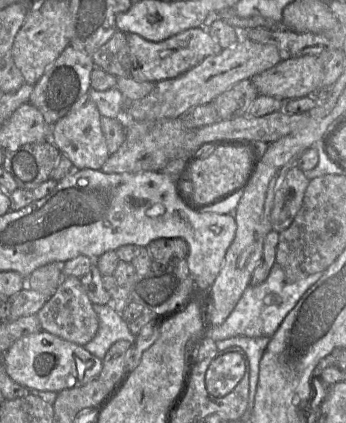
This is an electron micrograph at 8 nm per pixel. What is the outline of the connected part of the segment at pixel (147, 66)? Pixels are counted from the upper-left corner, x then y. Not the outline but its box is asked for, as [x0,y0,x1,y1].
[126,27,222,83]

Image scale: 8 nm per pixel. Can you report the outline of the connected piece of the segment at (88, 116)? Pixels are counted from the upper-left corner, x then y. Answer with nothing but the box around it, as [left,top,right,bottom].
[50,100,110,170]

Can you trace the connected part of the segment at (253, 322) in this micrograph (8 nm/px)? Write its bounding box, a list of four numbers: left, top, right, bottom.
[208,265,321,342]

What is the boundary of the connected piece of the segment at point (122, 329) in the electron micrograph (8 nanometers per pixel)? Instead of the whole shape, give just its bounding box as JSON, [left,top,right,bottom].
[84,304,138,359]

